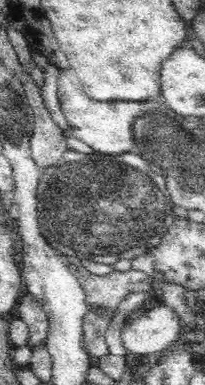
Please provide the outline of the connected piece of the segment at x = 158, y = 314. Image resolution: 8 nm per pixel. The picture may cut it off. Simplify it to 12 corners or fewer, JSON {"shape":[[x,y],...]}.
{"shape":[[164,305],[146,308],[119,333],[128,354],[157,353],[180,323]]}

